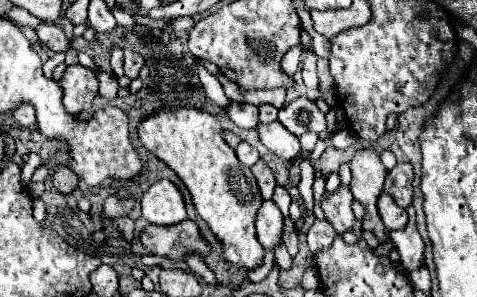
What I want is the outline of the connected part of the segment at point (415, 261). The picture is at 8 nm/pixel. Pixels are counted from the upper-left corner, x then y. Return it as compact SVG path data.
M409 206L406 211L408 212L409 223L403 231L391 231L389 237L395 245L395 251L401 257L403 267L407 267L407 271L413 271L417 267L421 267L423 263L423 249L425 243L421 239L421 235L415 229L415 209Z

